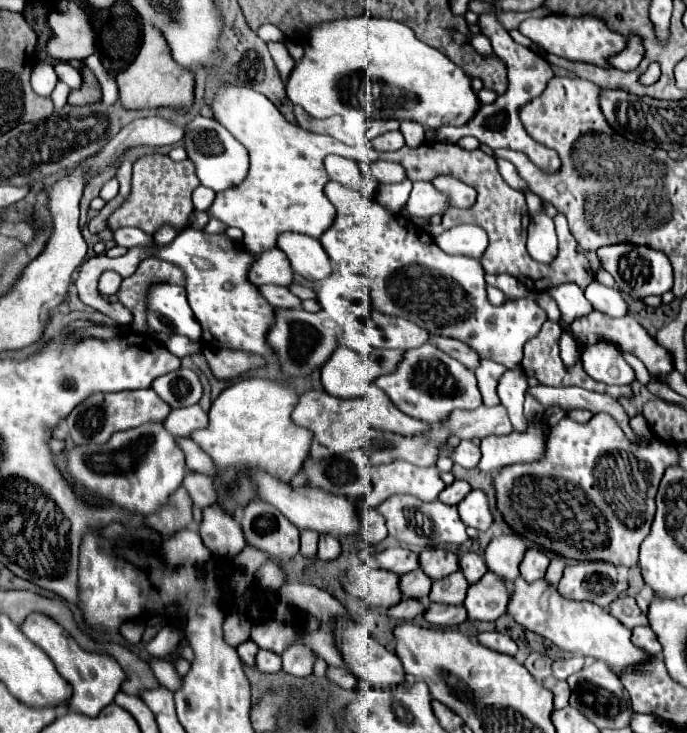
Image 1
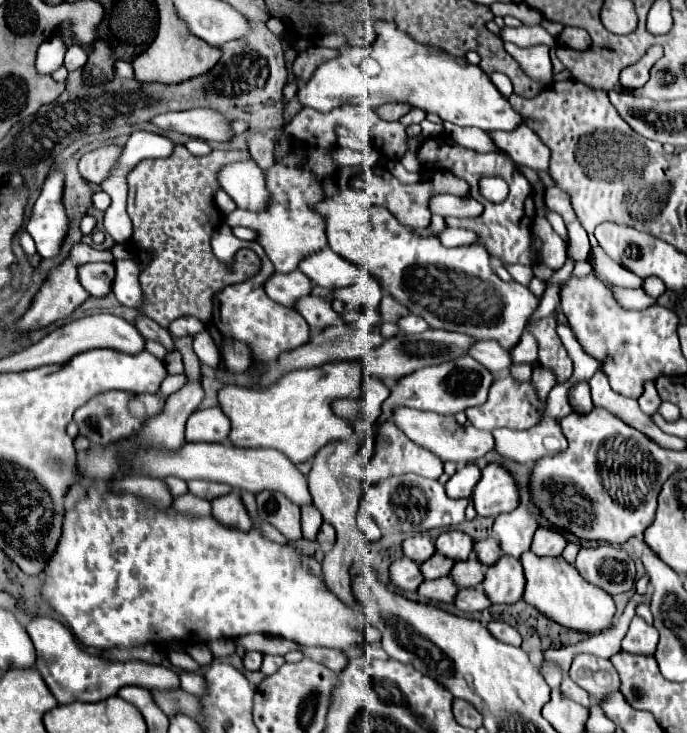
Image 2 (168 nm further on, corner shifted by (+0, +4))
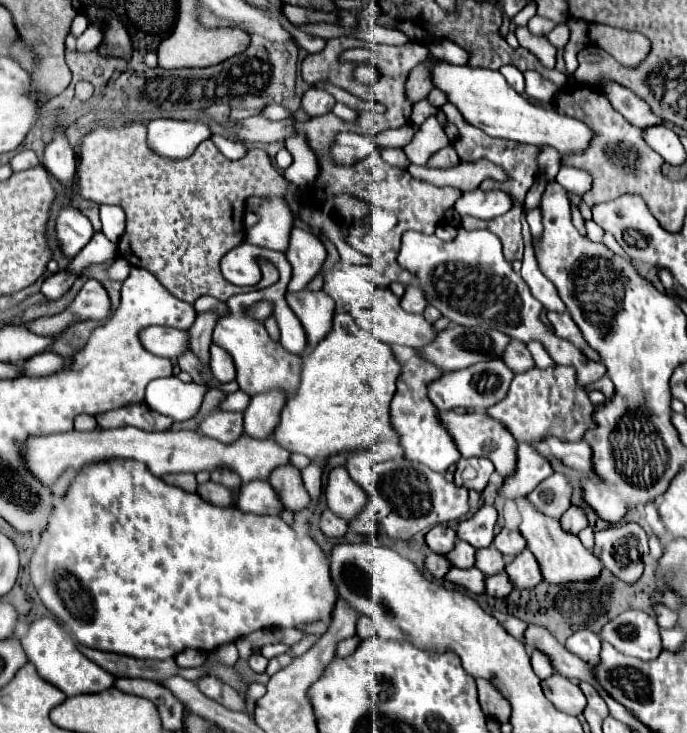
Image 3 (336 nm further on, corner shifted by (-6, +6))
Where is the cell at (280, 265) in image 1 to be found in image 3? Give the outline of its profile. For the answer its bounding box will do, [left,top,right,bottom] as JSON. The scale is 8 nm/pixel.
[285,289,335,349]

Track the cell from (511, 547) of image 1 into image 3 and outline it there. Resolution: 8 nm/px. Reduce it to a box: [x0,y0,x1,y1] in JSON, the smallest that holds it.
[527,473,573,519]

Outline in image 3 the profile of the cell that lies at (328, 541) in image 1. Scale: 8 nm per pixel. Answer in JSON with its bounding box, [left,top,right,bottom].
[321,509,347,537]

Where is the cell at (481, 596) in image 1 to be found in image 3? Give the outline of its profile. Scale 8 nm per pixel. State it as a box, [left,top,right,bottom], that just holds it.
[505,549,543,589]

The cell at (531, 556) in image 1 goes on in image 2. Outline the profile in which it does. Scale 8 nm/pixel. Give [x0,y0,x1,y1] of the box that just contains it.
[531,527,567,557]

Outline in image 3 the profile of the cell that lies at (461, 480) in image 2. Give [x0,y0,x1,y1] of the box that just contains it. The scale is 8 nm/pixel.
[455,457,493,493]

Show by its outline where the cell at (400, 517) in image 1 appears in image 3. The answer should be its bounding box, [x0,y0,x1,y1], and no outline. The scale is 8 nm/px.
[347,453,469,539]

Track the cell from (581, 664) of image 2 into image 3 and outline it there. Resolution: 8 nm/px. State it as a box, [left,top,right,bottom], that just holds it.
[565,629,601,665]

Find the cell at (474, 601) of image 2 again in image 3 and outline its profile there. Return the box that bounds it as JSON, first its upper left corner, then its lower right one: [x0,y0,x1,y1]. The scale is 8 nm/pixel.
[485,573,513,597]

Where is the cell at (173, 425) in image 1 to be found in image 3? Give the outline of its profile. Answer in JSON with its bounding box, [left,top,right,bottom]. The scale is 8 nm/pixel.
[199,411,243,443]

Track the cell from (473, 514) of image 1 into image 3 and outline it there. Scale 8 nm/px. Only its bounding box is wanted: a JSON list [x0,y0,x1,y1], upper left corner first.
[497,443,553,501]

